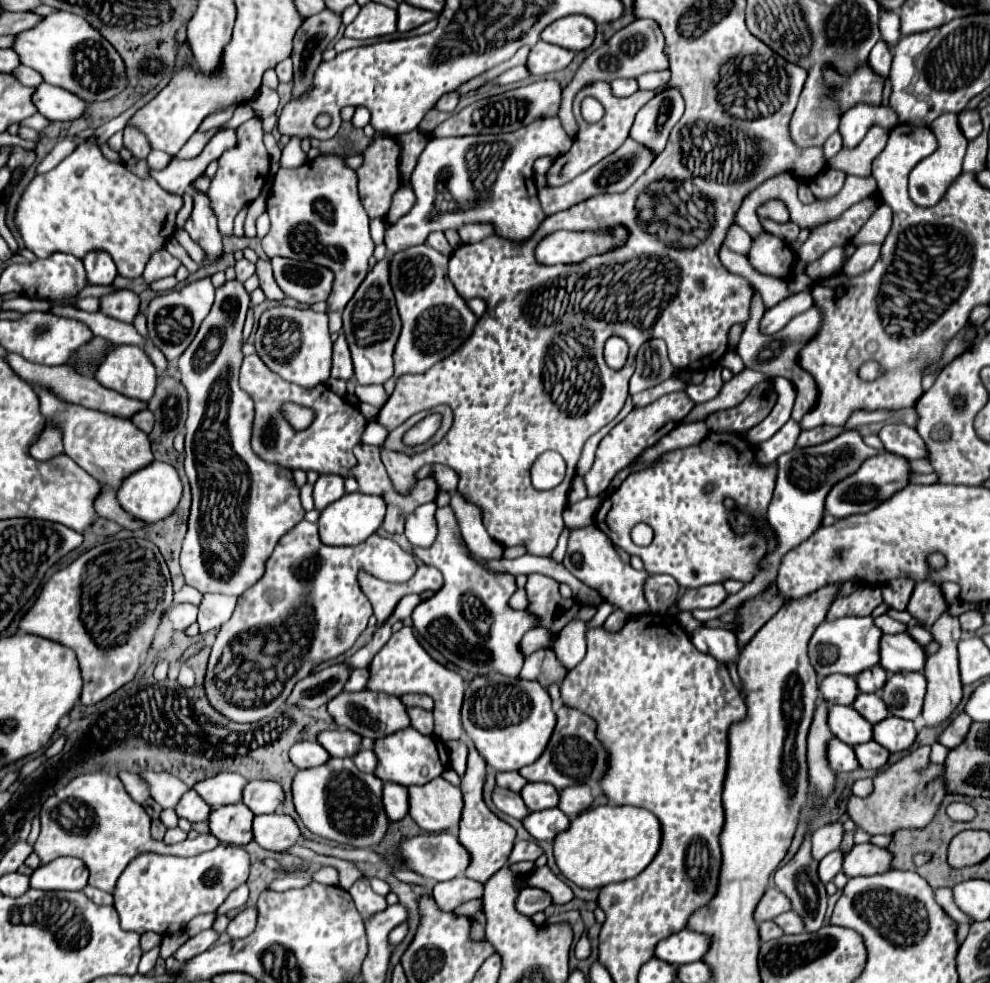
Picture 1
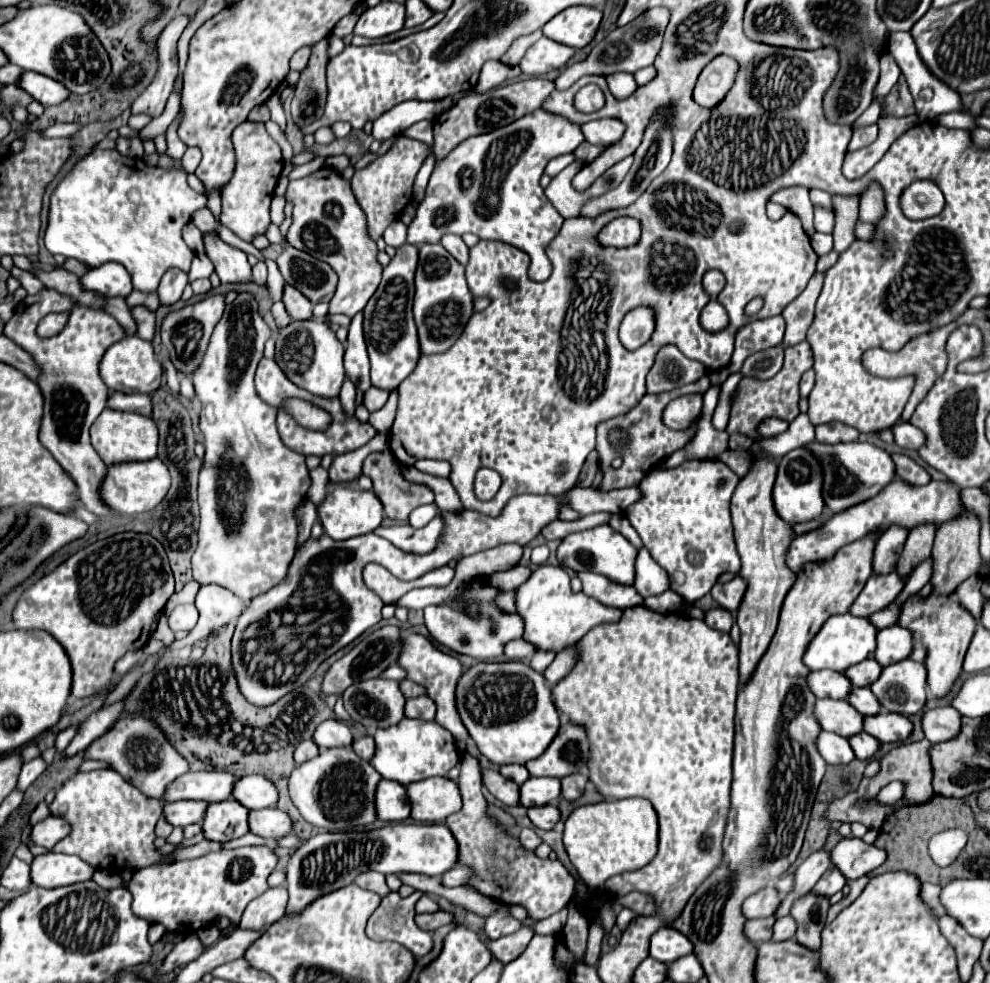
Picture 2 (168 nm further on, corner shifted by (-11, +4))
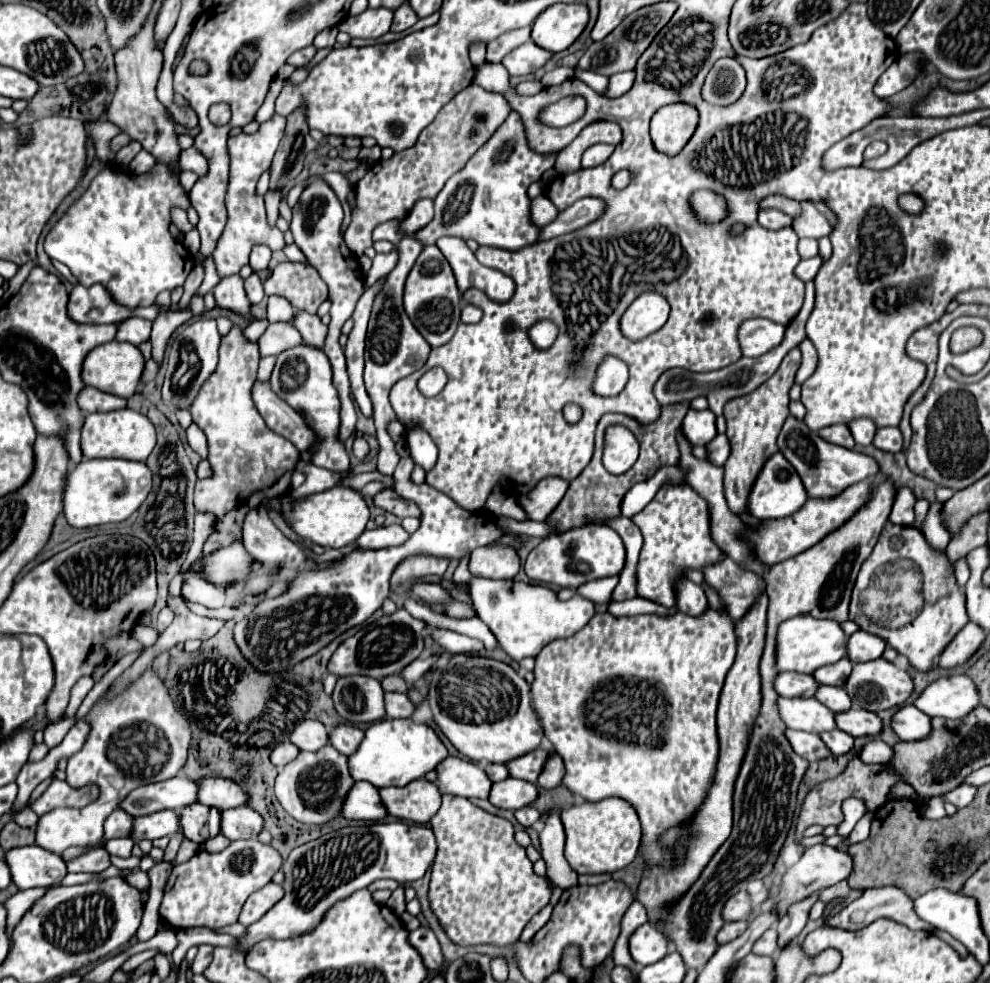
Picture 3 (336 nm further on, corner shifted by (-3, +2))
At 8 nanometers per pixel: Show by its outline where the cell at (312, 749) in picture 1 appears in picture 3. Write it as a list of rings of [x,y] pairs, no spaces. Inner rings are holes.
[[[288,741],[286,743],[280,743],[278,747],[274,747],[274,751],[270,753],[270,761],[278,767],[278,769],[282,769],[286,763],[290,763],[296,755],[300,753],[300,749],[296,747],[296,745],[290,745]]]

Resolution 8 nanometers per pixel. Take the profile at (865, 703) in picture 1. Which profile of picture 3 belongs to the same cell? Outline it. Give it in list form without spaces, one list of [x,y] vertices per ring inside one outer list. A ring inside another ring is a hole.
[[[820,685],[814,693],[814,697],[826,705],[828,709],[832,709],[834,713],[840,711],[848,711],[850,709],[850,697],[846,697],[846,691],[842,687],[830,687],[830,685]]]

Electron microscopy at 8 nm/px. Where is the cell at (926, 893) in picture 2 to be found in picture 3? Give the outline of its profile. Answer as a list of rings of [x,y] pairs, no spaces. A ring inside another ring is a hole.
[[[882,887],[882,889],[868,889],[862,893],[860,899],[852,901],[850,905],[842,907],[838,913],[834,915],[826,915],[824,925],[826,927],[838,927],[838,929],[846,929],[846,931],[856,931],[862,929],[866,925],[870,925],[872,921],[886,917],[892,921],[898,921],[902,925],[906,925],[908,929],[920,929],[920,931],[934,931],[934,927],[930,923],[924,923],[920,917],[916,917],[914,907],[912,907],[912,899],[906,897],[906,893],[898,887]]]

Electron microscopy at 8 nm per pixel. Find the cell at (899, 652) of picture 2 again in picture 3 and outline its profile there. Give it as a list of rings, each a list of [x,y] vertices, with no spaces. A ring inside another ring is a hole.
[[[856,631],[846,641],[846,657],[852,663],[878,659],[884,649],[886,649],[886,643],[880,637],[874,637],[872,633],[866,633],[866,631]]]

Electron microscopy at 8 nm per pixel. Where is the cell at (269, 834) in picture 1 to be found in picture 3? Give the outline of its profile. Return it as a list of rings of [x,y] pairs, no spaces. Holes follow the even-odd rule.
[[[240,805],[234,809],[226,809],[220,813],[220,833],[228,837],[230,841],[234,839],[246,839],[246,837],[256,837],[262,831],[262,817],[254,813],[254,809]]]

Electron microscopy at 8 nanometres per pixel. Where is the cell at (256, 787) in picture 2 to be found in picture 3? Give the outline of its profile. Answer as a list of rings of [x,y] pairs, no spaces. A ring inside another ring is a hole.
[[[202,777],[196,779],[196,785],[198,785],[198,803],[210,805],[218,811],[240,807],[246,803],[246,791],[234,781],[226,781],[222,777]]]

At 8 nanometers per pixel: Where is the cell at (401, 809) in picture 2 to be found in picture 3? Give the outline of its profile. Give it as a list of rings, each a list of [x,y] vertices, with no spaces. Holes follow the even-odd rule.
[[[356,781],[342,803],[342,817],[364,821],[384,819],[386,811],[382,809],[382,801],[378,801],[378,789],[366,781]]]

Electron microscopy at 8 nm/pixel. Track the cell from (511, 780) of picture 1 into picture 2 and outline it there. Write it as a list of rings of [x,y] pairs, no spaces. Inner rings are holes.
[[[504,765],[504,767],[500,767],[500,773],[518,785],[522,785],[530,777],[530,773],[526,771],[524,765]]]

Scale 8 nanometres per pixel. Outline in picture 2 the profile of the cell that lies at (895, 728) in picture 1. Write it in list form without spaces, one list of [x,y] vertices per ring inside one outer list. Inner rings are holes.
[[[878,713],[874,717],[866,717],[866,733],[874,735],[882,743],[906,741],[912,735],[912,731],[914,725],[906,715]]]

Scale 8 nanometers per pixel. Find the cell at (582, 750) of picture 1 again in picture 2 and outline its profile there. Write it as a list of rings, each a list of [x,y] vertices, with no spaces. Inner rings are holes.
[[[562,723],[558,735],[554,737],[554,741],[550,743],[550,747],[544,751],[544,755],[540,755],[538,759],[526,763],[526,769],[530,771],[532,777],[568,777],[574,773],[588,773],[588,763],[590,759],[590,747],[588,747],[588,737],[586,737],[586,727],[584,725],[576,725],[576,723]]]

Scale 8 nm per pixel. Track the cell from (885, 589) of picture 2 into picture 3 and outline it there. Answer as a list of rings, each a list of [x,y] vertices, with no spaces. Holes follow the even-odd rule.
[[[890,521],[884,525],[882,535],[880,535],[874,551],[864,561],[864,565],[862,565],[862,569],[858,573],[858,579],[856,579],[856,585],[854,585],[854,591],[852,591],[850,619],[852,619],[852,609],[860,609],[858,607],[858,593],[868,587],[868,581],[870,581],[874,569],[880,567],[880,565],[884,565],[884,563],[888,563],[888,561],[896,561],[896,559],[912,559],[922,569],[922,575],[924,575],[924,601],[926,601],[922,613],[910,625],[906,625],[902,629],[896,629],[896,631],[882,629],[878,625],[874,625],[862,613],[858,613],[858,617],[854,621],[856,621],[856,625],[860,629],[864,629],[864,631],[868,631],[868,633],[884,639],[900,655],[906,655],[912,667],[928,671],[928,669],[934,667],[934,663],[936,663],[934,659],[942,653],[942,647],[946,647],[952,641],[954,633],[958,633],[958,629],[962,629],[968,623],[968,613],[966,613],[964,591],[956,583],[954,569],[952,569],[946,553],[930,547],[928,541],[926,541],[926,537],[924,537],[924,533],[920,529],[916,529],[916,527],[904,527],[904,525],[894,525]]]

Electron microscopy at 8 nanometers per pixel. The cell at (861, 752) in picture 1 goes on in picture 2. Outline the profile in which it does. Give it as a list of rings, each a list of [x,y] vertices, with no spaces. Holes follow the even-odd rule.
[[[868,733],[854,735],[854,739],[848,739],[848,741],[850,741],[850,747],[852,747],[856,759],[860,759],[860,761],[870,761],[880,749],[880,741]]]

